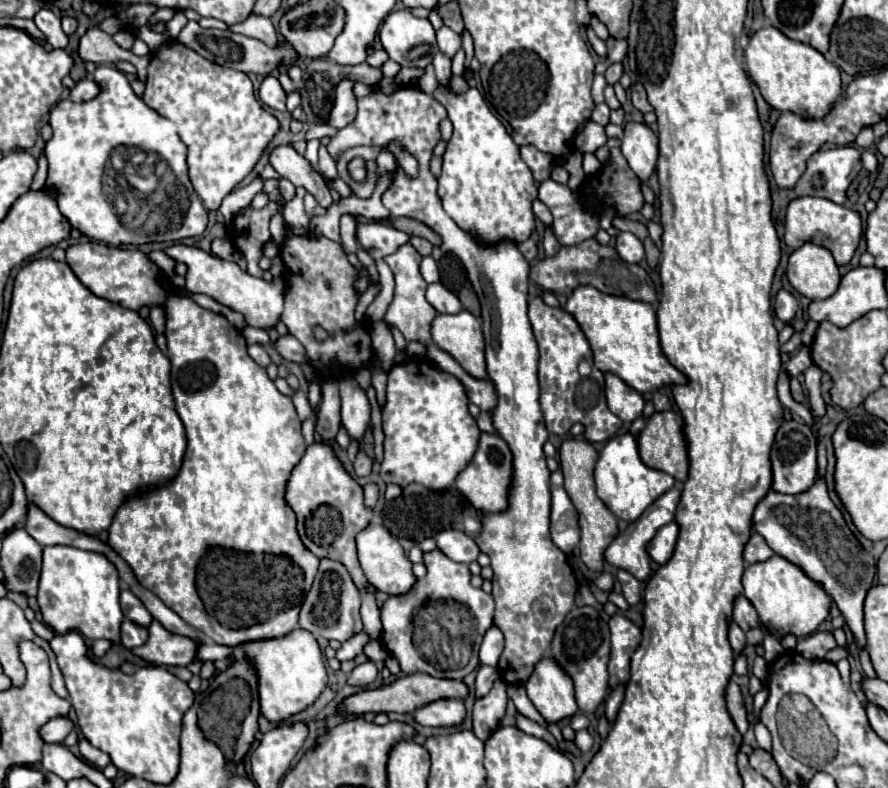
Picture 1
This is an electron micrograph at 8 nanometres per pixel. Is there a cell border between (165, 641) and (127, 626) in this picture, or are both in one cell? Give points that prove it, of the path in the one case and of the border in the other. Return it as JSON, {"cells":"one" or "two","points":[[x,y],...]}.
{"cells":"two","points":[[131,650],[135,649],[136,647],[139,647],[140,645],[143,645],[147,641],[148,628]]}

